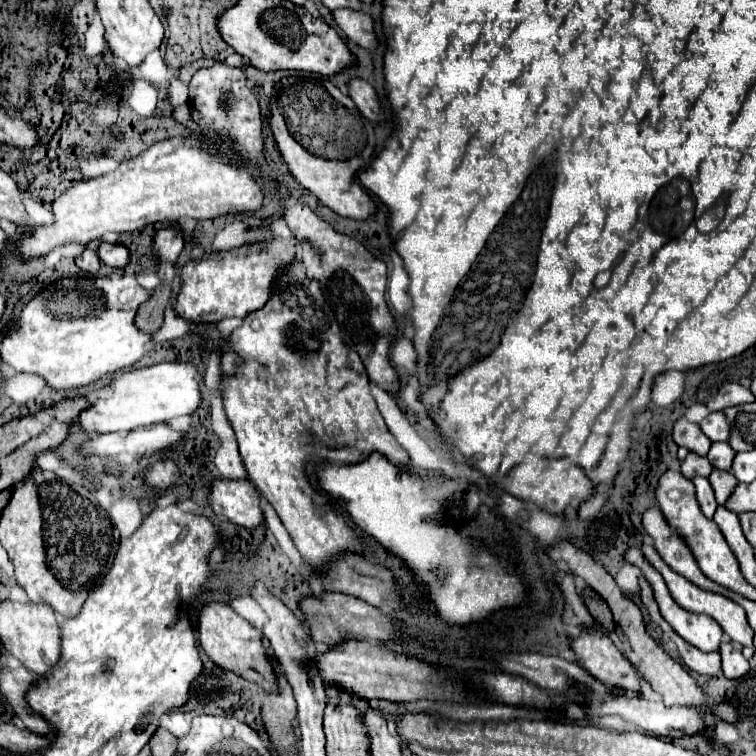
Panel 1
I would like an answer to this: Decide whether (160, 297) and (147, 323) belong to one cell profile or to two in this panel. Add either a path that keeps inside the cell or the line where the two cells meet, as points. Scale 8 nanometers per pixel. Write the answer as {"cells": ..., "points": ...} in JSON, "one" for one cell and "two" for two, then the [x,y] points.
{"cells":"one","points":[[149,323]]}

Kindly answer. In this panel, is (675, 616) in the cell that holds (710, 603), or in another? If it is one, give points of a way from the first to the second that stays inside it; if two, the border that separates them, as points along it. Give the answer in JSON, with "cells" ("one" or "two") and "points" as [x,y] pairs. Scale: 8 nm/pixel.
{"cells":"two","points":[[653,567],[664,578],[665,585],[667,585],[673,601],[676,601],[678,606],[688,610],[688,612],[707,614],[716,620],[723,630]]}

